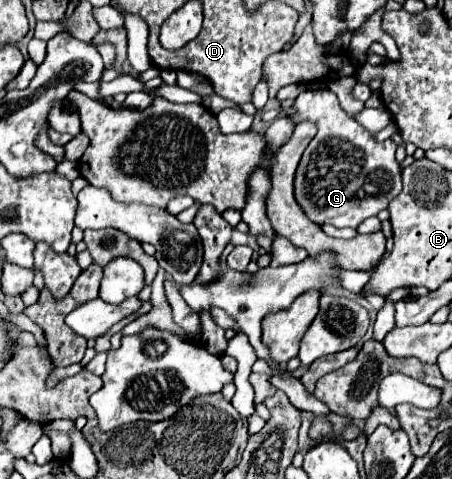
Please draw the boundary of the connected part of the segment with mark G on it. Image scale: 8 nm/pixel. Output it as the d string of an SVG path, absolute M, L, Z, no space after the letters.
M331 89L303 91L293 101L293 107L293 121L313 121L317 125L317 135L305 149L295 175L295 197L299 199L299 205L311 221L319 225L331 223L335 227L357 227L367 217L373 217L383 211L389 201L401 193L401 167L395 161L395 141L375 141L361 123L357 123L341 109L339 99Z

